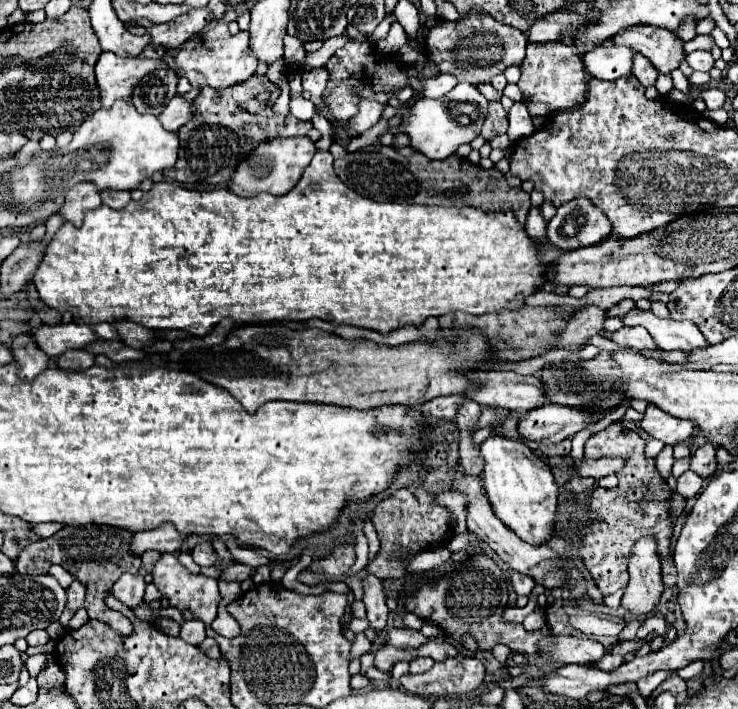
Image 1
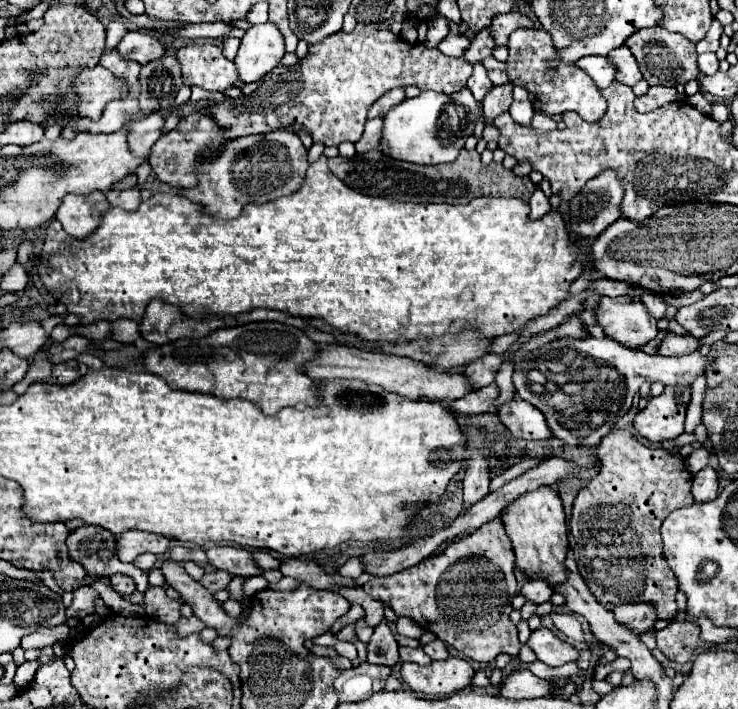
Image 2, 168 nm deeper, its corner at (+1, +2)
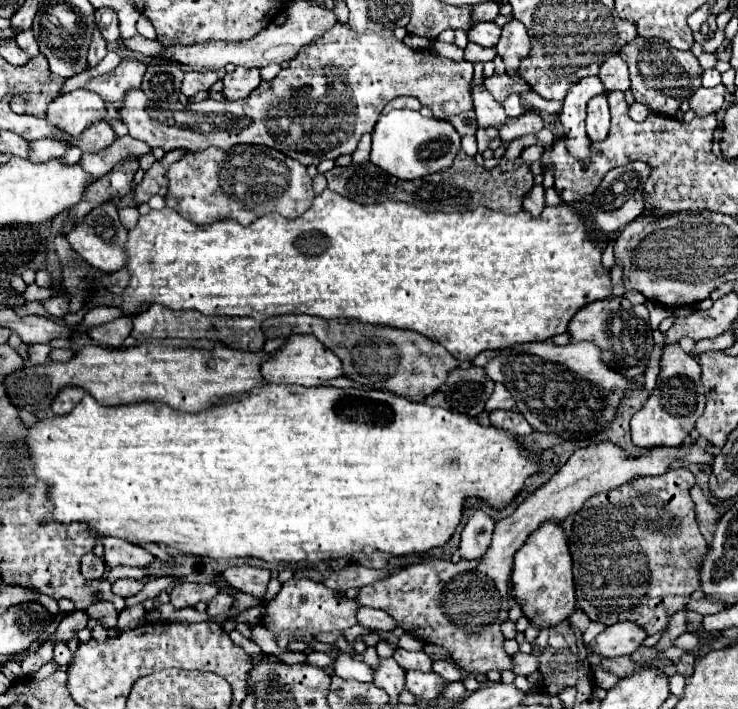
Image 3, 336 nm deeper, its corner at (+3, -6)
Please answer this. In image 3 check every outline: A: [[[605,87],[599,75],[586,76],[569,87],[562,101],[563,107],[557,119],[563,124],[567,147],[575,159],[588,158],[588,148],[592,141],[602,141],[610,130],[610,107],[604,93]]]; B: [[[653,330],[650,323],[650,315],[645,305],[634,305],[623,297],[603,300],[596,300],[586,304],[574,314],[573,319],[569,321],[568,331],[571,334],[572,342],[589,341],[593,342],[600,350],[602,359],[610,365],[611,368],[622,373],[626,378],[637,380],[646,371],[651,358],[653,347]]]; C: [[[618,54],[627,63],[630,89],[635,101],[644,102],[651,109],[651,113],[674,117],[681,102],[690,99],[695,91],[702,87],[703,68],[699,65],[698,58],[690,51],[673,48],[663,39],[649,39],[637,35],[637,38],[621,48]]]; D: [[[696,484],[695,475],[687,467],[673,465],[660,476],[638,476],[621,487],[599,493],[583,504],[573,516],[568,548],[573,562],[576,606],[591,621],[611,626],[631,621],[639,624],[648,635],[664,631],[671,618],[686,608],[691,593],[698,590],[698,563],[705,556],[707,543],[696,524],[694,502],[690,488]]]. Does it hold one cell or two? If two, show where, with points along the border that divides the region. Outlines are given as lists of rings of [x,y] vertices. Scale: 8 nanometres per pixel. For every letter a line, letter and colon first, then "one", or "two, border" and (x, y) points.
A: two, border (604, 93), (594, 95), (585, 107), (585, 132), (591, 141)
B: one
C: one
D: one

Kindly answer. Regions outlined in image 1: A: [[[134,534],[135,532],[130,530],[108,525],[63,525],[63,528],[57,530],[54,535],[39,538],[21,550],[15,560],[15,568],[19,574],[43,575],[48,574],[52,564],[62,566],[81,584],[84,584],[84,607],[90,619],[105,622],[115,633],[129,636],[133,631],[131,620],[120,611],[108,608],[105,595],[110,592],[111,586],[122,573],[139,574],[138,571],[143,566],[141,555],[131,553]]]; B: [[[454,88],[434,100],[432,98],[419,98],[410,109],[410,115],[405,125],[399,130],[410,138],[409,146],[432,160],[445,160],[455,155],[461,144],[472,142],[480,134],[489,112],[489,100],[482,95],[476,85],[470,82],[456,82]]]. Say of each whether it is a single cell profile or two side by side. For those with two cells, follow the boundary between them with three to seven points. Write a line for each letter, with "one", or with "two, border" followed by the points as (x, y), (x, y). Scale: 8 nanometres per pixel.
A: one
B: one

